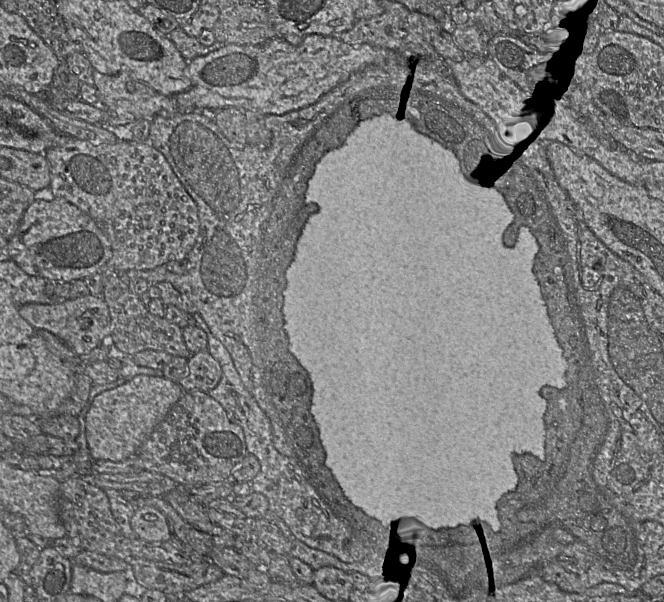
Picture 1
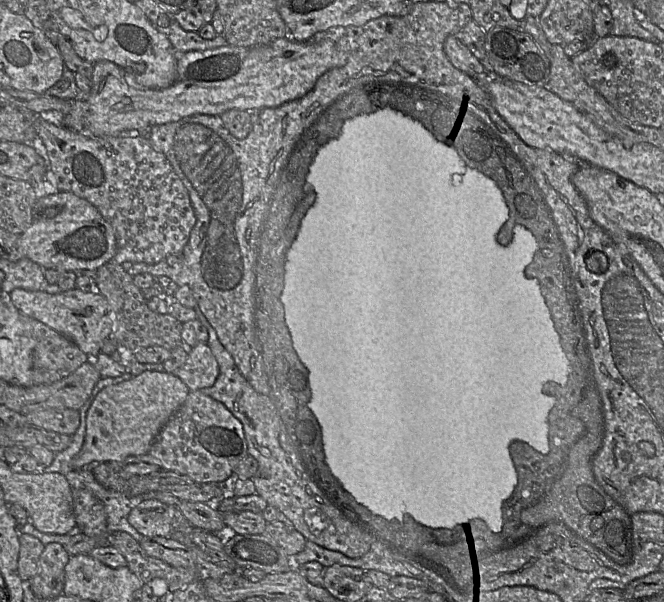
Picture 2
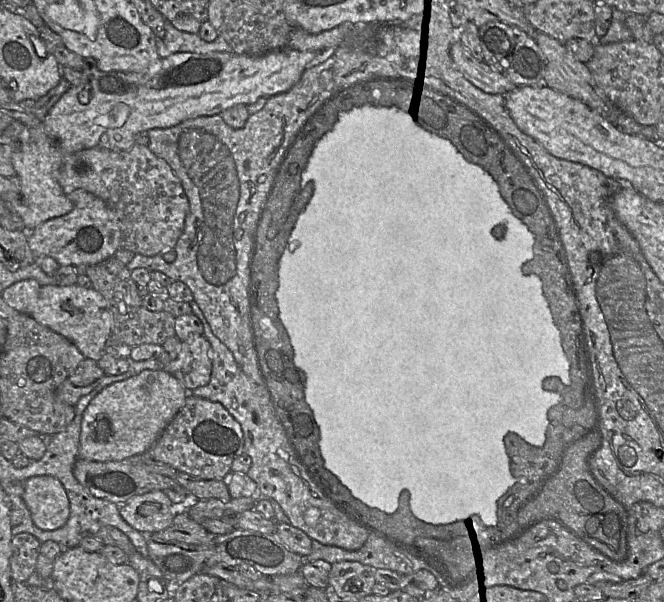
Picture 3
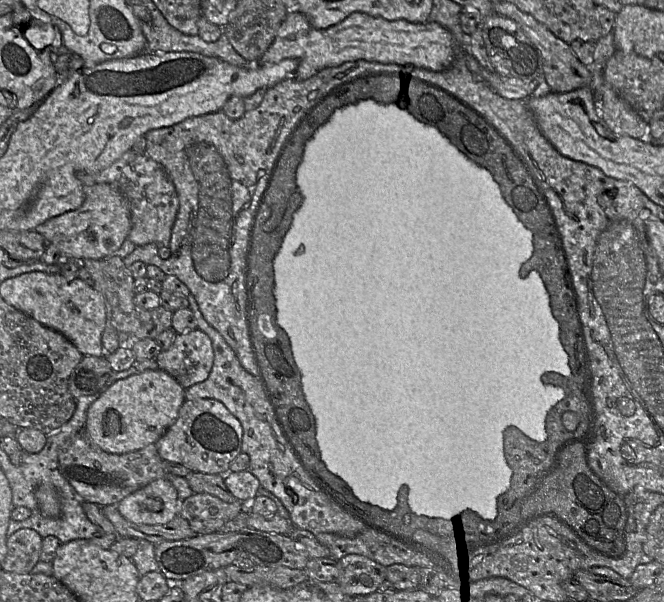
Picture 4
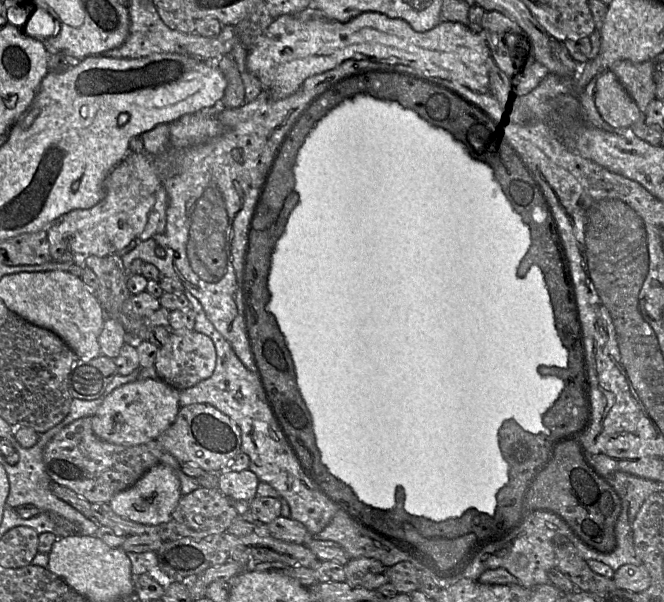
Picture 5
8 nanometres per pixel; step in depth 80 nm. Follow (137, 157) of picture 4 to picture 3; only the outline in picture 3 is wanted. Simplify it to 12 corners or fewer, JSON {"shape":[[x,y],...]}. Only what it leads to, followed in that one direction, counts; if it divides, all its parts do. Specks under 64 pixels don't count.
{"shape":[[145,146],[83,149],[59,184],[102,199],[120,247],[174,250],[189,201]]}

